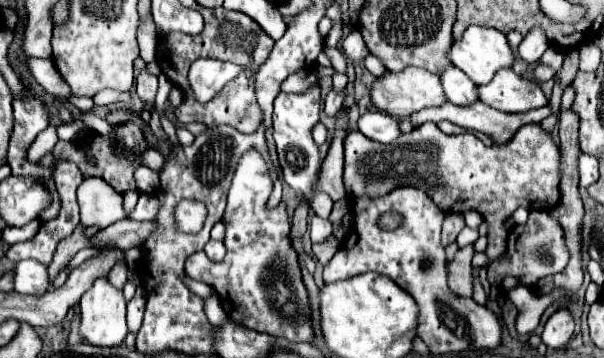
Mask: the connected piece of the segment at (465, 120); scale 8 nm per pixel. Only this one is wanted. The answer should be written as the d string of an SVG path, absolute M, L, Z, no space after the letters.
M477 100L477 102L473 102L473 104L467 104L467 106L455 106L455 104L451 104L451 102L445 102L445 104L439 106L439 108L421 110L421 112L417 112L415 116L411 116L411 122L413 122L415 126L421 126L423 122L429 122L429 120L433 120L433 122L449 120L449 122L465 128L465 130L483 132L483 134L491 136L495 144L503 146L503 144L511 142L511 138L515 136L515 132L517 132L523 124L529 124L529 122L537 122L537 124L539 124L539 122L541 122L543 118L547 118L549 114L551 114L551 108L549 108L549 106L543 106L543 108L539 108L539 110L521 112L521 114L505 114L505 112L499 112L499 110L495 110L495 108L491 108L491 106L485 106L483 102Z

